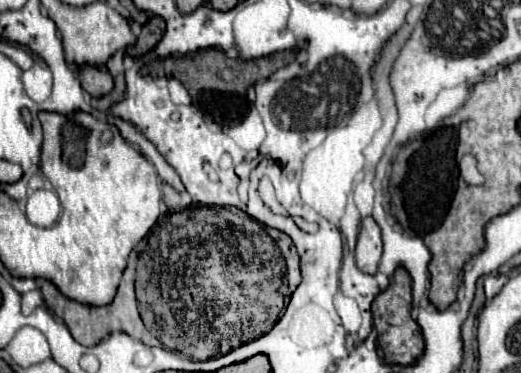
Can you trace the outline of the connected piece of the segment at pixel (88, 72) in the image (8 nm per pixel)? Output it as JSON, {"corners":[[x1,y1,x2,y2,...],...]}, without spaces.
{"corners":[[90,65,80,67,80,79,86,93,92,97,104,97,114,89,114,77,106,69,96,69]]}

